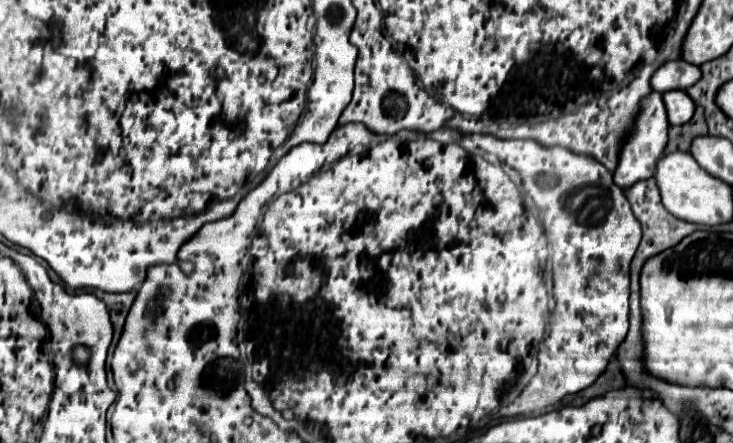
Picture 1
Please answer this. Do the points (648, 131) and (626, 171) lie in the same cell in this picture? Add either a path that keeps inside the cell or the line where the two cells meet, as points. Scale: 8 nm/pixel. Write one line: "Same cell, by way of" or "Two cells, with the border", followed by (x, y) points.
Same cell, by way of (627, 148)

